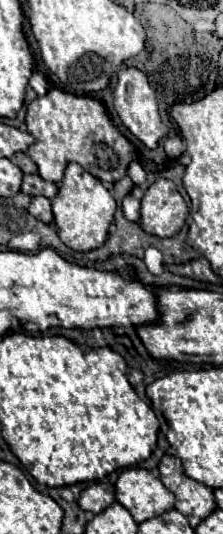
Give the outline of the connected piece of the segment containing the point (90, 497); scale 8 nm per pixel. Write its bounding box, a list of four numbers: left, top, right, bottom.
[78,482,116,514]

